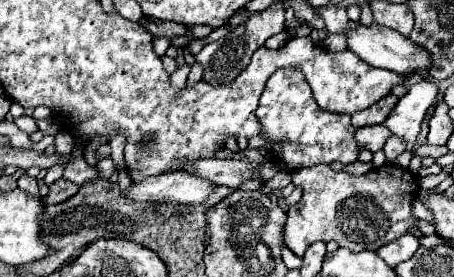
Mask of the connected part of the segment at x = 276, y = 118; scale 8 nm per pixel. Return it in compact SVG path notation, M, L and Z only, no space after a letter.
M280 68L274 72L260 96L256 116L262 124L260 136L268 140L266 148L258 148L272 160L280 160L288 172L316 164L342 162L350 164L358 158L358 144L354 140L354 126L348 114L328 114L312 98L312 90L298 68Z

